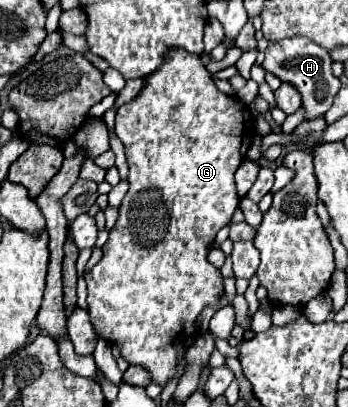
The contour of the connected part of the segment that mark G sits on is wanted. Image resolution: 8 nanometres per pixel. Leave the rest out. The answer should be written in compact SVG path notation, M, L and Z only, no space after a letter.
M174 48L174 52L170 52L170 56L166 56L166 64L162 64L162 68L158 68L158 72L152 72L150 76L144 78L144 88L138 92L138 96L132 102L120 106L118 112L116 112L116 126L114 126L114 130L116 130L116 134L122 140L124 150L126 150L126 160L128 160L128 168L130 168L130 176L128 176L130 190L128 190L128 194L124 196L124 200L122 200L122 204L118 208L116 226L110 230L108 242L102 248L104 250L104 258L90 272L86 272L86 284L88 284L88 300L86 302L88 302L90 322L92 322L94 330L96 330L96 334L100 338L106 338L110 344L118 346L122 358L128 364L142 366L144 370L148 370L152 382L162 386L162 388L174 378L178 362L182 360L184 352L192 346L192 342L198 338L198 326L196 326L198 316L202 314L202 310L206 306L218 304L222 294L224 294L224 278L222 278L220 270L208 262L206 256L208 256L208 252L210 252L210 248L214 244L216 232L220 228L224 228L232 220L232 214L234 214L234 210L240 204L240 198L238 198L236 186L234 186L234 172L236 172L238 164L244 160L246 150L250 146L250 142L246 138L252 132L250 130L252 126L254 126L254 118L250 114L250 108L244 102L240 102L238 98L222 94L214 86L212 74L202 64L202 58L194 56L190 52L182 52L182 48Z

